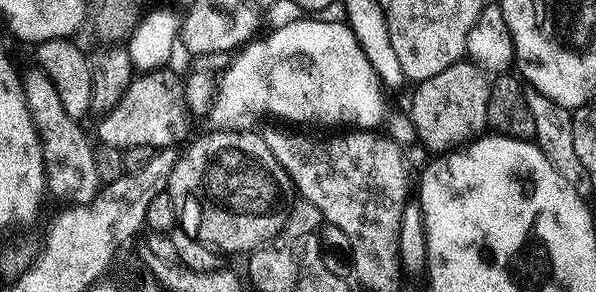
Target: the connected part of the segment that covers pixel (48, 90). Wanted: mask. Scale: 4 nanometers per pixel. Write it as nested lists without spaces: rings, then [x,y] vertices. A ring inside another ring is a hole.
[[[36,67],[31,71],[29,77],[22,78],[21,86],[29,114],[35,123],[35,131],[41,140],[48,192],[65,201],[61,203],[66,206],[87,205],[94,201],[103,185],[95,169],[94,142],[91,137],[89,142],[88,135],[81,130],[82,122],[63,111],[63,103],[59,103],[59,95],[45,72]]]

